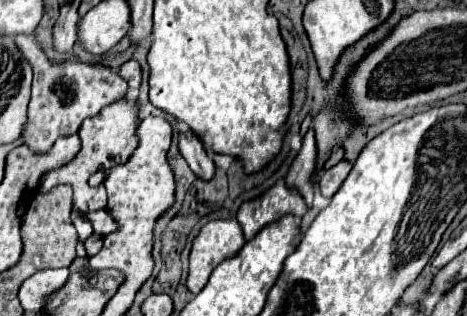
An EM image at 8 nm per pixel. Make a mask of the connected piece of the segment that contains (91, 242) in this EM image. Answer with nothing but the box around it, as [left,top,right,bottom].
[85,234,103,256]

